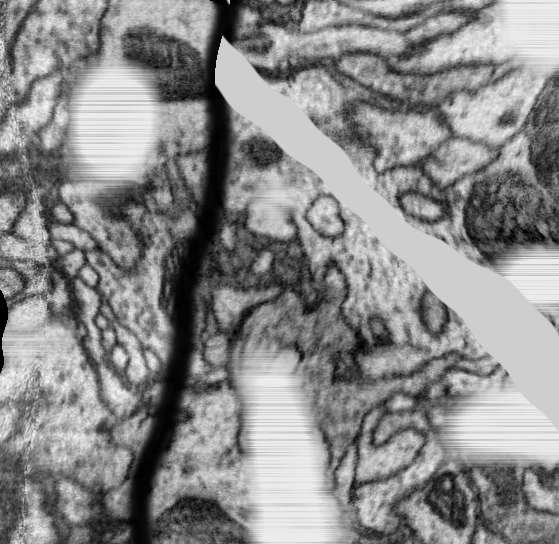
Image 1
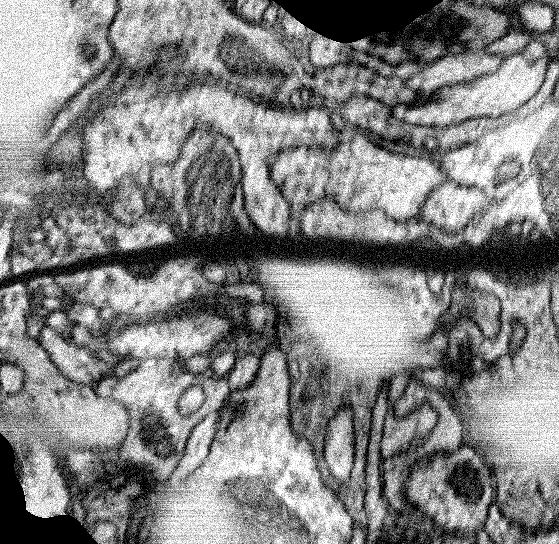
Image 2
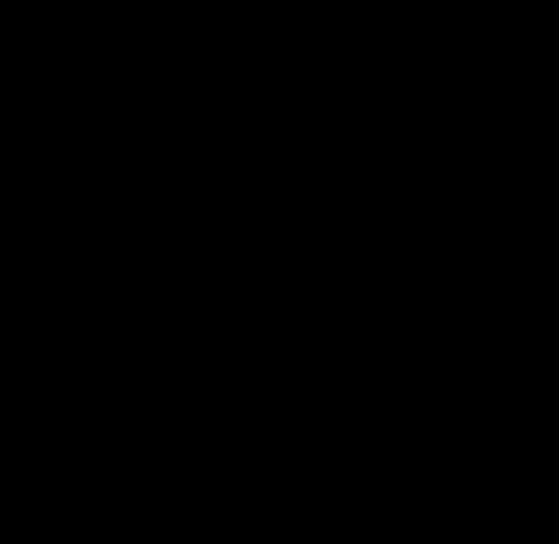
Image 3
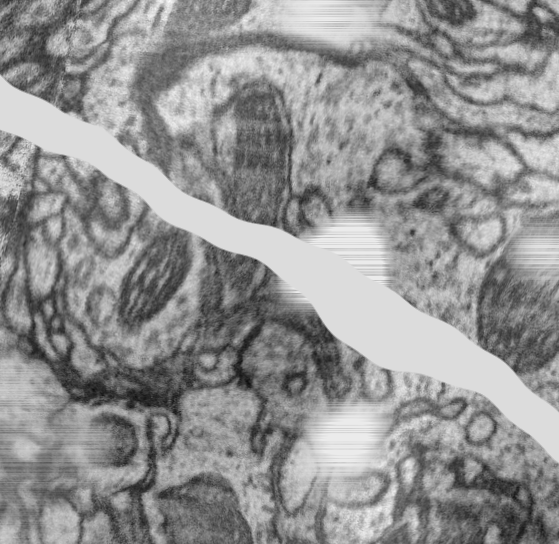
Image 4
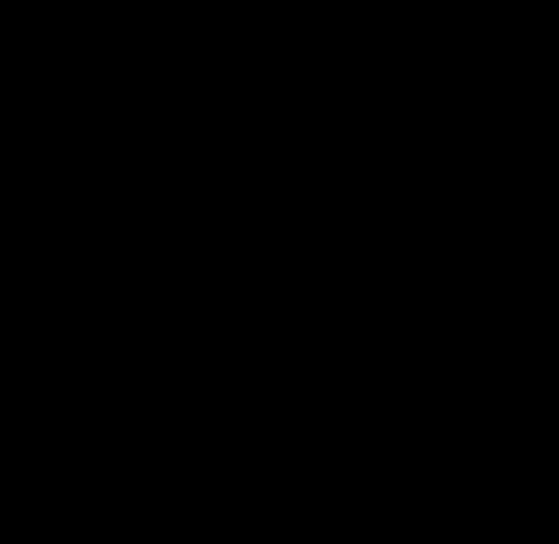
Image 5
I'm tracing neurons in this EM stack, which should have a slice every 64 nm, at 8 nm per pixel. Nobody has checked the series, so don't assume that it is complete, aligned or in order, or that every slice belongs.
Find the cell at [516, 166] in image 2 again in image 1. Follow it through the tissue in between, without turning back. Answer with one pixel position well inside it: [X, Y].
[502, 110]

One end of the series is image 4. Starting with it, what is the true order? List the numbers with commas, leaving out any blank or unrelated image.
4, 1, 2

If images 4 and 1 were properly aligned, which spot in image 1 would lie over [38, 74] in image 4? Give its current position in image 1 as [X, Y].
[2, 171]

